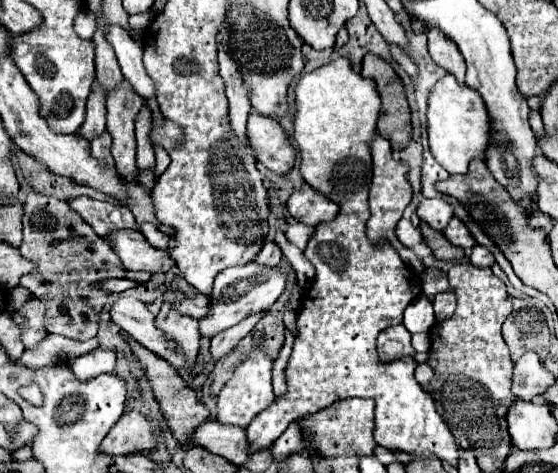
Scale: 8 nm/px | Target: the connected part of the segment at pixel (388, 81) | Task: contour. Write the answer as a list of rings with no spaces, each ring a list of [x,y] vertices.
[[[365,55],[361,75],[373,79],[381,97],[381,113],[377,119],[377,135],[383,135],[393,151],[401,151],[411,141],[411,117],[405,89],[397,73],[377,55]]]

